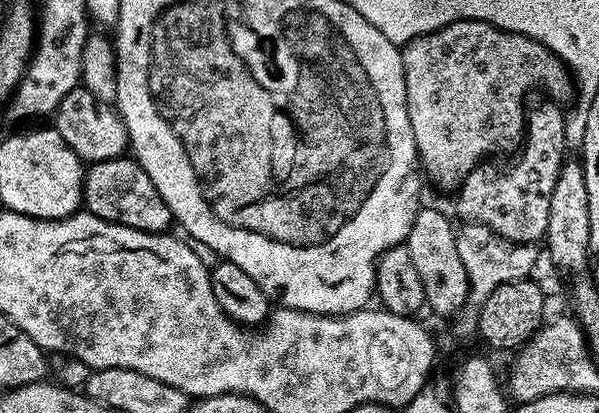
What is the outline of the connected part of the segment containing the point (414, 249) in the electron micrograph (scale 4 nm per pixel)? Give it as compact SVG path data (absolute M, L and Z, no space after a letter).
M427 206L420 207L405 243L421 278L421 286L425 286L426 307L432 308L439 316L454 317L467 304L469 290L465 266L461 262L461 254L457 254L456 225L451 225L445 213Z

